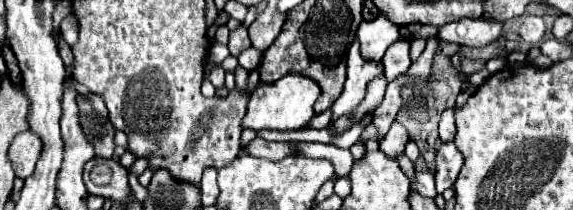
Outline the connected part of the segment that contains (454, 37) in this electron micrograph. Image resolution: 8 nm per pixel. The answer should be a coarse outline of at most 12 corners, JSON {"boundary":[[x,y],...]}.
{"boundary":[[463,18],[439,28],[438,40],[480,48],[504,22]]}

